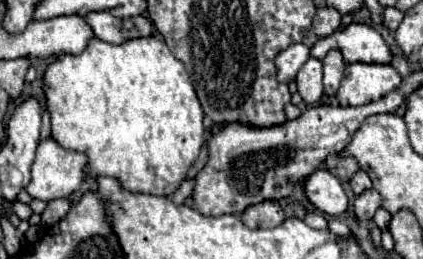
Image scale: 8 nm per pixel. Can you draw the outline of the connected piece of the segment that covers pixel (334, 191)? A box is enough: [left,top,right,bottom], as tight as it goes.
[306,168,348,216]

